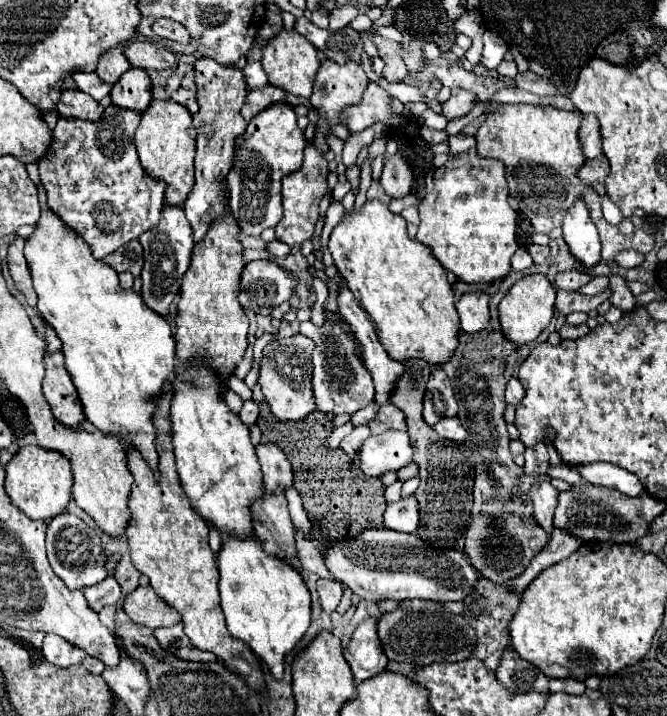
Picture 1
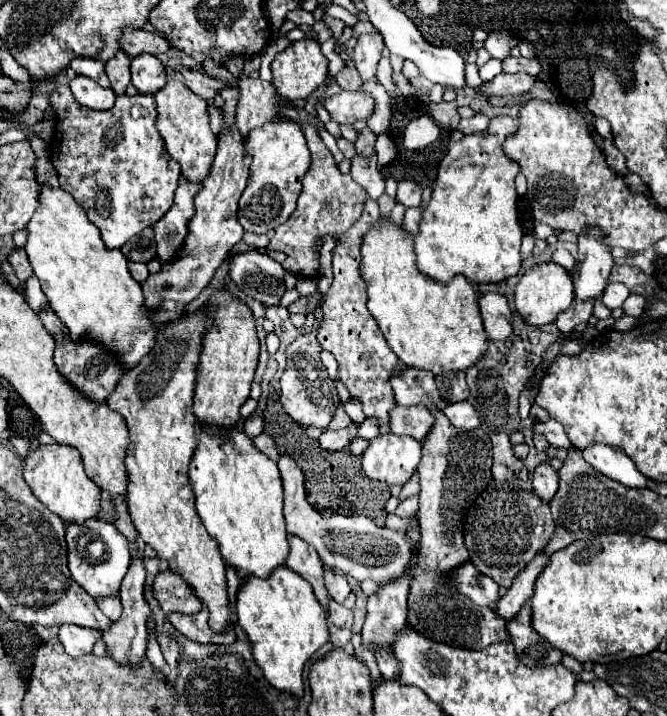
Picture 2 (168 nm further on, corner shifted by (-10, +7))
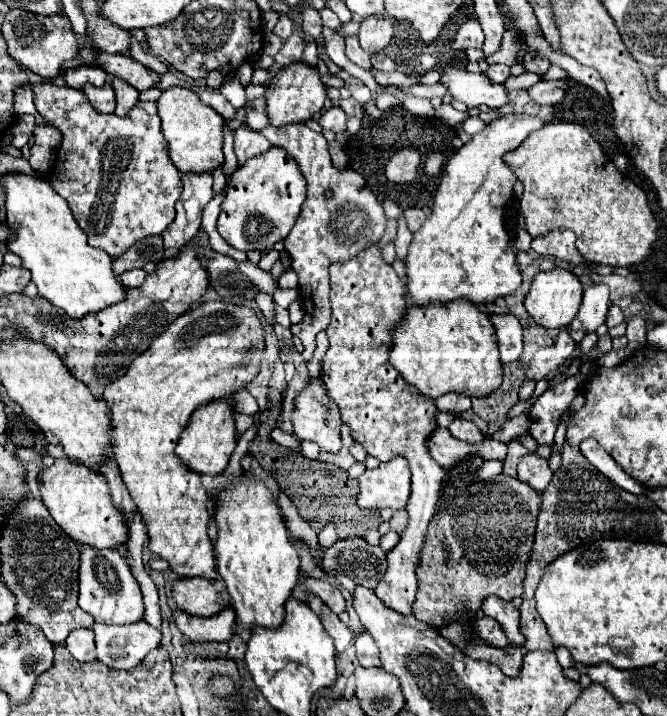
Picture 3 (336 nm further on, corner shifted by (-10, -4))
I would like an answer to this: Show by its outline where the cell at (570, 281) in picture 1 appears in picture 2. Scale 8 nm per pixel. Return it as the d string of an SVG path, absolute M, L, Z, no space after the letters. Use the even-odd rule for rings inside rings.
M557 249L557 251L553 253L553 261L555 261L555 259L557 259L557 263L563 265L565 269L571 269L571 271L573 271L575 259L573 259L573 255L571 255L567 249Z

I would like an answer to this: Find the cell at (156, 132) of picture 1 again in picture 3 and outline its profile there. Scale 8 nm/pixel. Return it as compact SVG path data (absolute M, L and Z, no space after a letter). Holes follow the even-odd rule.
M173 86L169 90L165 90L157 102L159 106L159 116L163 122L163 136L169 144L169 156L173 160L173 164L177 166L179 172L183 174L203 174L203 172L213 172L217 166L223 164L223 118L213 110L207 108L205 104L199 104L199 98L195 92L191 92L189 88L181 88L181 86Z

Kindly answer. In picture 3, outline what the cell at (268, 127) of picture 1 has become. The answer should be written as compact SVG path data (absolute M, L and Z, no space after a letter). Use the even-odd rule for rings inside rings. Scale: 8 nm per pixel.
M271 146L267 152L249 158L233 172L227 196L221 204L217 230L233 248L239 250L261 250L273 246L275 242L287 238L305 196L307 182L299 172L299 164L295 164L283 148Z

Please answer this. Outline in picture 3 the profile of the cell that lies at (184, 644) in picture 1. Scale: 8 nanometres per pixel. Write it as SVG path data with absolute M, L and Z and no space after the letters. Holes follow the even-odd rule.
M227 604L227 608L209 618L187 616L179 610L175 610L173 618L177 628L193 642L229 642L237 624L235 610L231 604Z

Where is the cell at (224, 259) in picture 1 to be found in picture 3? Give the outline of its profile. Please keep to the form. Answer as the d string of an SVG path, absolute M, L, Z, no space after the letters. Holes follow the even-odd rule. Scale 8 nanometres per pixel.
M223 396L219 400L211 400L205 406L199 406L191 418L187 428L181 434L181 440L177 444L177 454L183 458L185 464L189 464L191 470L201 474L219 474L227 468L229 456L235 450L237 444L237 428L235 428L235 408L233 408L233 396Z

